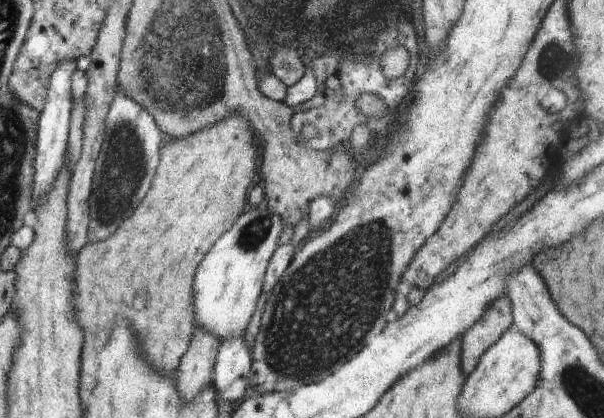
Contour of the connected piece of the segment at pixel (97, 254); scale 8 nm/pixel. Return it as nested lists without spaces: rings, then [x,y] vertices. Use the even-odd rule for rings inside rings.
[[[233,112],[219,124],[213,124],[201,132],[175,139],[159,149],[159,166],[151,181],[151,188],[137,205],[132,215],[108,239],[87,243],[75,258],[75,300],[73,312],[79,328],[83,328],[85,344],[81,352],[81,400],[87,402],[89,376],[95,374],[95,348],[103,348],[109,338],[111,326],[119,316],[129,318],[137,330],[147,360],[157,368],[161,376],[173,374],[187,352],[197,328],[193,312],[193,280],[197,266],[224,232],[227,232],[239,215],[248,207],[248,193],[255,174],[257,160],[255,134],[243,116]],[[143,298],[143,306],[137,310],[135,300]]]

